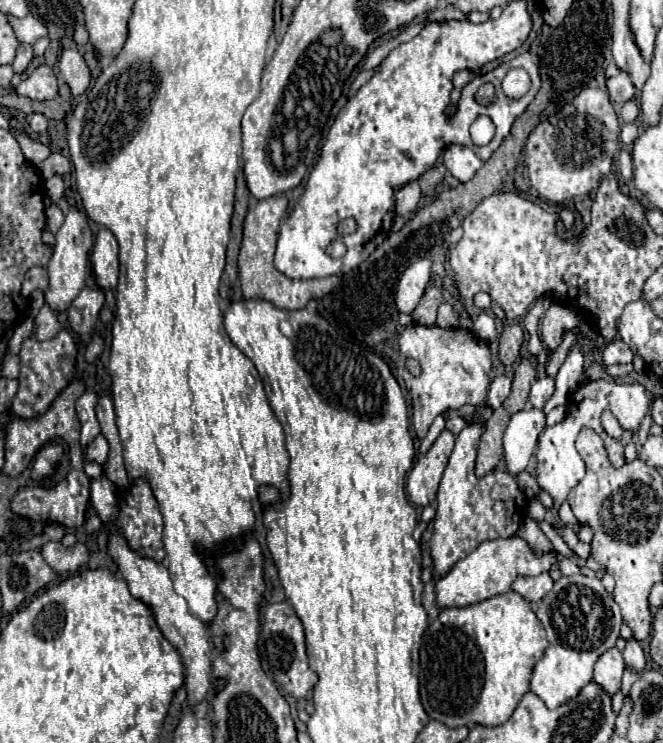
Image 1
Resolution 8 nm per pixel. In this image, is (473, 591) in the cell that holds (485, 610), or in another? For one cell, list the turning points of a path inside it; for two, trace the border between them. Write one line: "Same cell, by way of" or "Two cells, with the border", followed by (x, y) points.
Two cells, with the border (441, 610), (474, 605), (474, 603), (480, 603), (480, 601), (485, 601), (490, 599), (490, 597), (495, 597), (511, 590)

